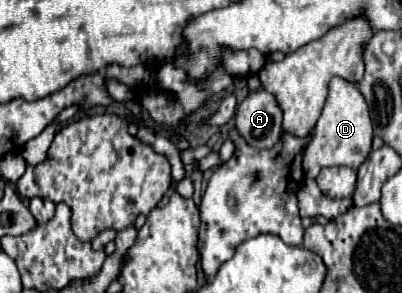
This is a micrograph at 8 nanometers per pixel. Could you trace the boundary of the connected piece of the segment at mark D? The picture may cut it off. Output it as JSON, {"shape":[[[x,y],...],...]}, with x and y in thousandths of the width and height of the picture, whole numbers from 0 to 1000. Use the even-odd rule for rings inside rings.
{"shape":[[[828,263],[818,283],[818,324],[813,352],[803,365],[803,386],[779,440],[779,474],[759,509],[754,536],[754,584],[764,611],[784,611],[803,570],[828,563],[863,563],[888,577],[908,536],[923,515],[923,474],[928,474],[928,433],[918,399],[918,365],[888,304],[883,283],[858,276],[848,263]]]}

